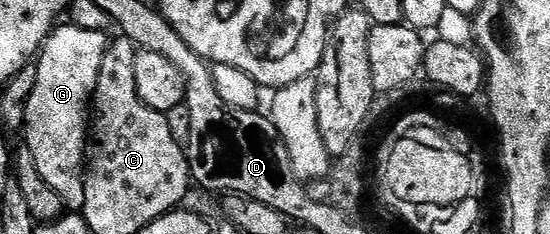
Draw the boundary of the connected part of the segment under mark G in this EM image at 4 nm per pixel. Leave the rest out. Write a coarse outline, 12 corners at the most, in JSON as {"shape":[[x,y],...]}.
{"shape":[[58,25],[23,135],[66,209],[84,209],[91,99],[110,35]]}

